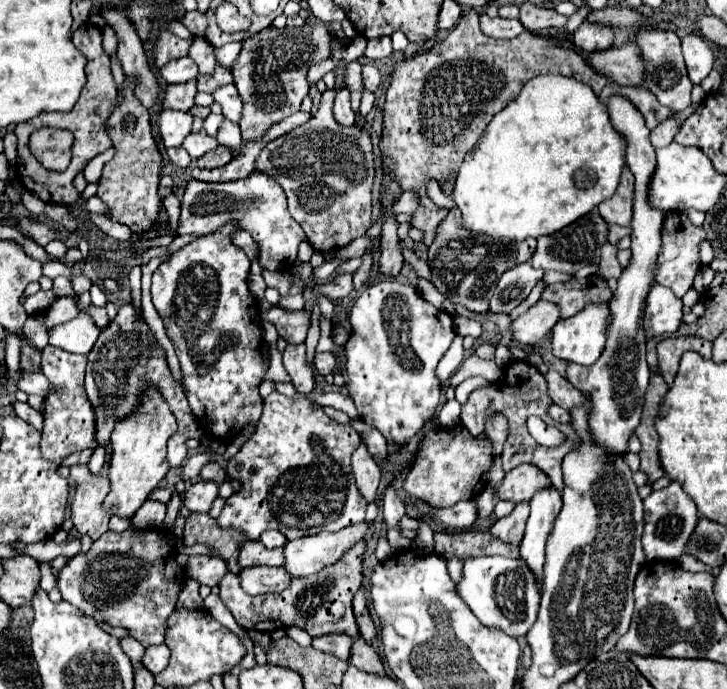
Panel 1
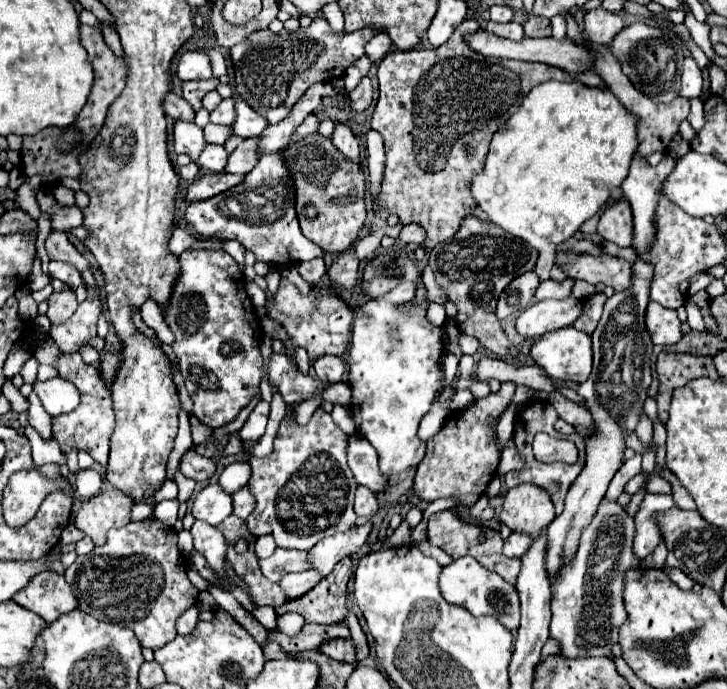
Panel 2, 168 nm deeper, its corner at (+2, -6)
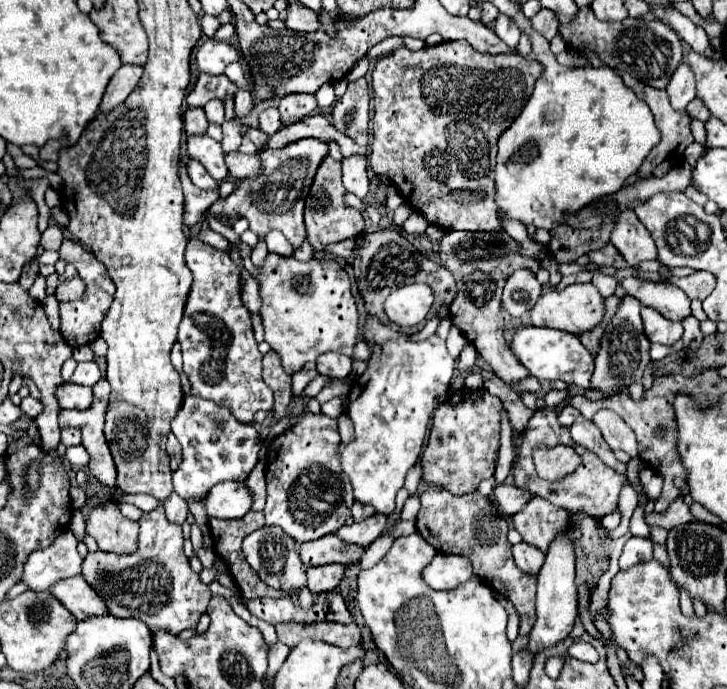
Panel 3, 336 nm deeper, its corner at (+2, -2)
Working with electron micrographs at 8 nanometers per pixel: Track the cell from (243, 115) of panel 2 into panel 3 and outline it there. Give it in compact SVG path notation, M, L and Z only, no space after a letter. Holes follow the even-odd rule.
M276 107L266 109L266 111L260 115L260 129L262 129L266 135L274 135L280 127L282 127L282 123L280 123L280 113L278 113Z

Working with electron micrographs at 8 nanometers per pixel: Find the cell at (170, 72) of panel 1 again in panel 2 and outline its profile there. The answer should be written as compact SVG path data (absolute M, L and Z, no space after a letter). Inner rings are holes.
M186 51L176 67L176 77L180 81L194 81L194 79L210 79L210 61L206 53L196 53L196 51Z

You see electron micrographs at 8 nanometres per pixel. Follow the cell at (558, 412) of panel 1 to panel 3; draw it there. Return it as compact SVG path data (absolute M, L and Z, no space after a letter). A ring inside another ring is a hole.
M570 405L562 407L562 411L560 411L560 415L558 415L558 419L560 419L560 423L562 423L564 427L570 427L570 425L576 421L576 417L580 417L580 411L574 409L574 407L570 407Z

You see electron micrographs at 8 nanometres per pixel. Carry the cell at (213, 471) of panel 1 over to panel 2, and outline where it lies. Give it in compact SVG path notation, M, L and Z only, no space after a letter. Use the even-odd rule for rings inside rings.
M188 449L184 453L182 463L180 463L180 471L186 477L192 477L198 485L206 485L216 477L216 465L208 457L198 455L194 449Z

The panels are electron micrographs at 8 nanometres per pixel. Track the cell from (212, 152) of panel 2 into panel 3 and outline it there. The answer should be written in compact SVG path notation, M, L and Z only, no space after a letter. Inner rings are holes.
M228 153L226 155L226 163L228 163L228 171L234 179L238 181L244 181L248 177L256 179L262 175L262 161L260 161L260 153L252 153L252 155L246 155L246 153Z

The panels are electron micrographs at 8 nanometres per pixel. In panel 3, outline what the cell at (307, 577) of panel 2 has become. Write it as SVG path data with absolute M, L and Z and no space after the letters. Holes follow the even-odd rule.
M322 565L322 567L308 567L308 589L312 593L334 591L340 581L344 579L344 565Z

